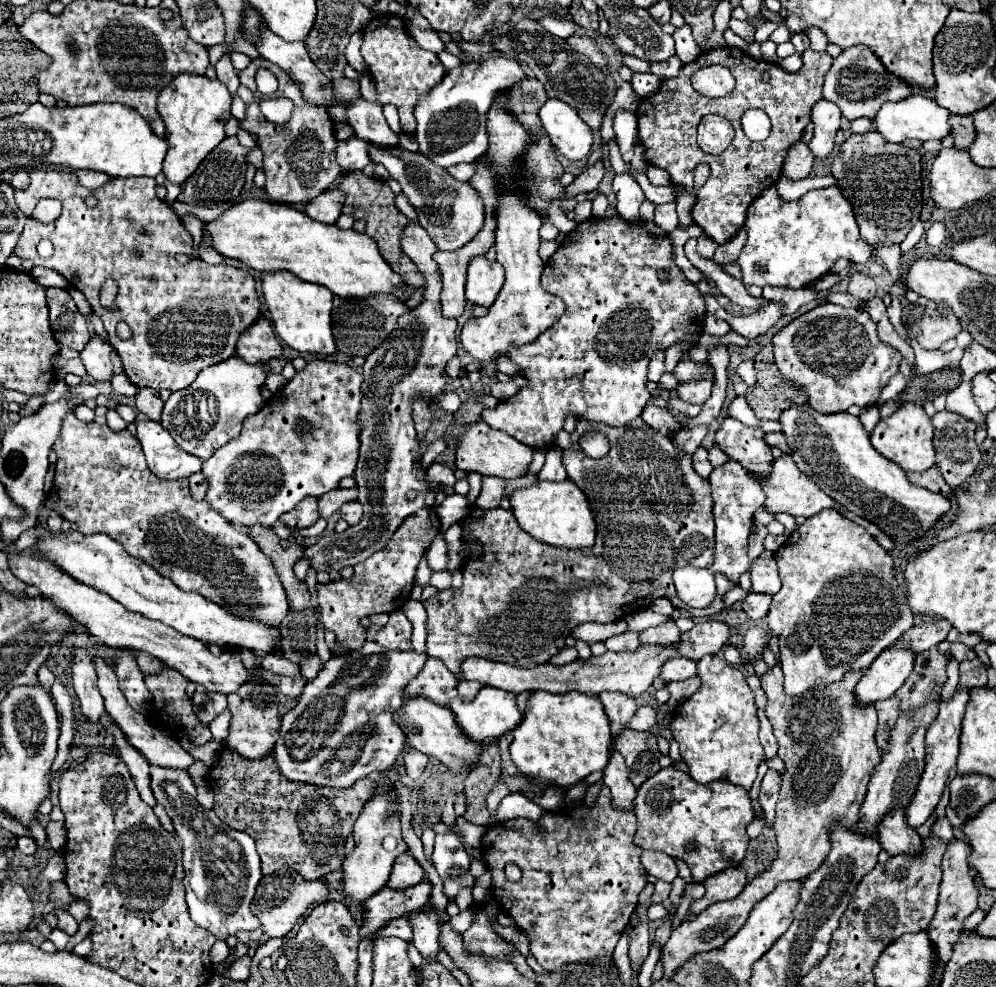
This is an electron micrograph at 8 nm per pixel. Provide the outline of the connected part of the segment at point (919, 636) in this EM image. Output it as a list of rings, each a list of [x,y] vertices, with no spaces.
[[[940,620],[940,622],[928,622],[928,624],[920,624],[920,626],[914,626],[910,628],[910,632],[906,632],[906,636],[902,636],[902,640],[894,642],[892,646],[896,644],[906,644],[914,654],[920,654],[936,644],[940,644],[942,640],[946,640],[946,634],[952,626],[946,622],[946,620]]]

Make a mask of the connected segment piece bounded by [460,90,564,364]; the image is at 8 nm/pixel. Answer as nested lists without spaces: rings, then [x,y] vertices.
[[[502,90],[496,94],[486,114],[488,138],[490,138],[490,150],[486,158],[498,182],[498,206],[494,210],[494,218],[496,218],[494,248],[496,248],[496,260],[502,264],[506,272],[506,280],[502,292],[498,294],[496,302],[490,306],[488,314],[482,318],[470,318],[460,330],[462,348],[478,362],[486,362],[486,364],[492,364],[494,356],[506,352],[506,348],[512,344],[520,346],[532,342],[564,314],[564,302],[558,296],[544,292],[544,288],[540,286],[544,262],[538,256],[538,244],[540,244],[538,228],[542,226],[542,220],[538,212],[530,208],[524,188],[520,186],[522,156],[530,146],[530,132],[526,130],[526,126],[522,126],[518,116],[514,118],[514,112],[508,110],[508,104],[510,104],[510,94],[508,90]]]

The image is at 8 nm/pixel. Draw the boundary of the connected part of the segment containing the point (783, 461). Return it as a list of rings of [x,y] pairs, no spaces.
[[[788,454],[780,456],[780,458],[776,458],[776,460],[772,462],[772,472],[770,472],[770,476],[754,476],[754,478],[758,480],[758,484],[762,484],[762,490],[766,492],[766,502],[764,502],[764,506],[762,506],[766,512],[770,512],[770,514],[790,512],[790,514],[794,514],[794,516],[806,516],[806,518],[810,518],[810,516],[814,516],[816,512],[824,510],[824,508],[834,508],[834,510],[842,512],[844,516],[848,516],[852,522],[864,526],[864,528],[880,542],[880,546],[884,546],[886,550],[892,550],[892,548],[894,548],[894,542],[892,542],[876,524],[872,524],[872,522],[868,522],[866,518],[860,518],[860,516],[852,514],[852,512],[848,512],[844,506],[840,506],[836,500],[832,500],[828,494],[824,494],[806,474],[800,472],[798,466],[790,460]]]

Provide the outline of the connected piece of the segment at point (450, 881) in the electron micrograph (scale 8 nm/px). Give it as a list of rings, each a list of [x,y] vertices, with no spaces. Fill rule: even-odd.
[[[436,834],[432,862],[442,878],[448,900],[454,900],[462,888],[474,888],[476,878],[470,874],[470,858],[454,834]]]

